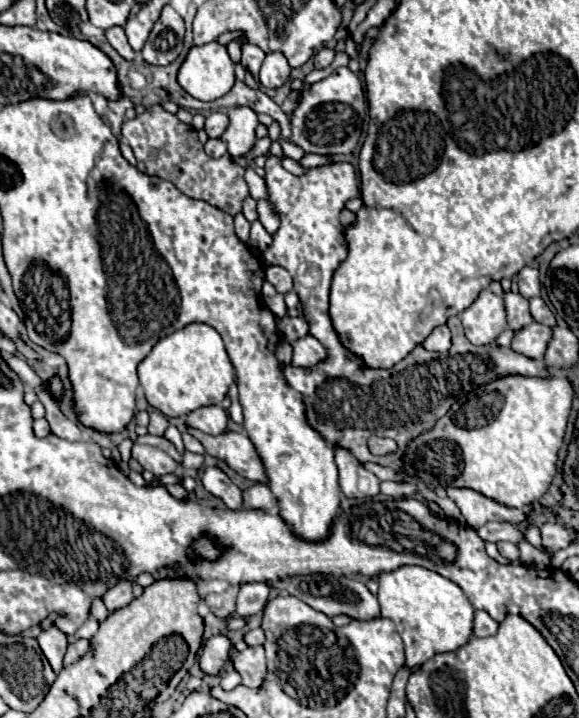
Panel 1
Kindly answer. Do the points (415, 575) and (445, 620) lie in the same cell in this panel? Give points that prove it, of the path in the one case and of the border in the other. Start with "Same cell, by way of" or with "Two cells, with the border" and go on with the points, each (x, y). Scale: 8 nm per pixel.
Same cell, by way of (447, 604)

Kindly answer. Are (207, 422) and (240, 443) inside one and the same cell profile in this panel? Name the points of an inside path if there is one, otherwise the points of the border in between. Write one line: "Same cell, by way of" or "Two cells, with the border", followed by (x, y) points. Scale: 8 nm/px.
Two cells, with the border (187, 425), (189, 425), (192, 428), (201, 430), (206, 434), (211, 435), (222, 435), (229, 429)

